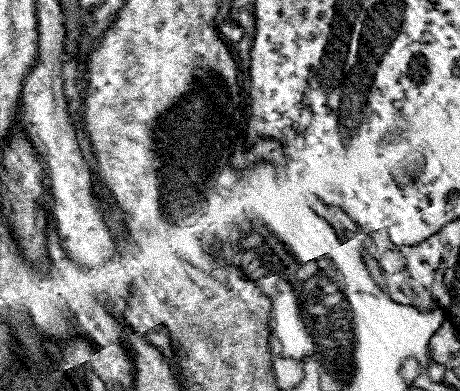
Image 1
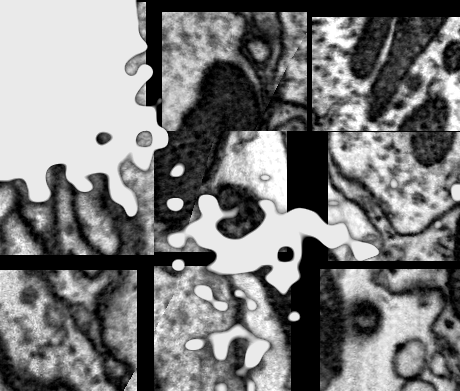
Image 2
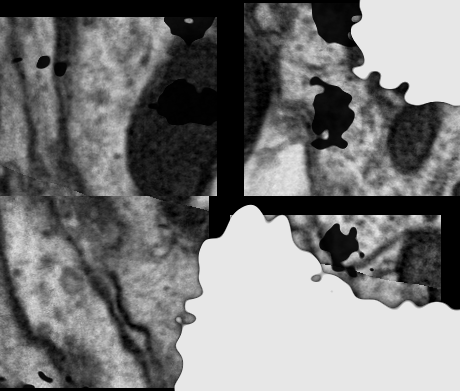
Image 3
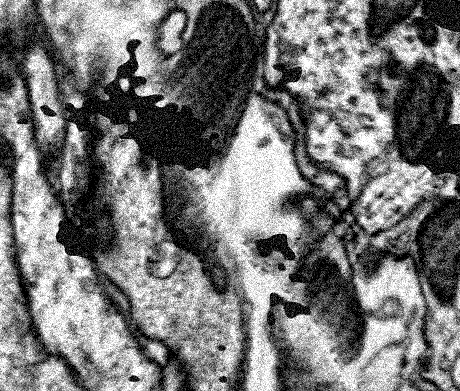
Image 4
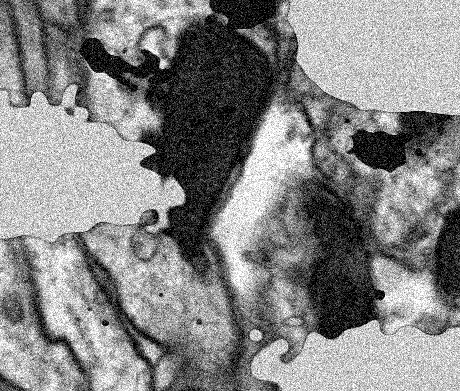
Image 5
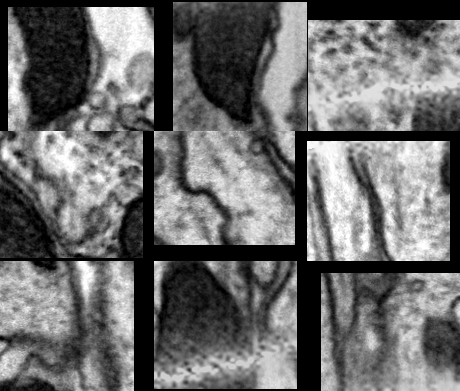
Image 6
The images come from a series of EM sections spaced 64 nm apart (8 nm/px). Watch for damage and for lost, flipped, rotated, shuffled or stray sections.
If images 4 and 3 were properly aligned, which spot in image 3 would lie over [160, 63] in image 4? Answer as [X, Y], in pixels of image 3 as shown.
[127, 88]

